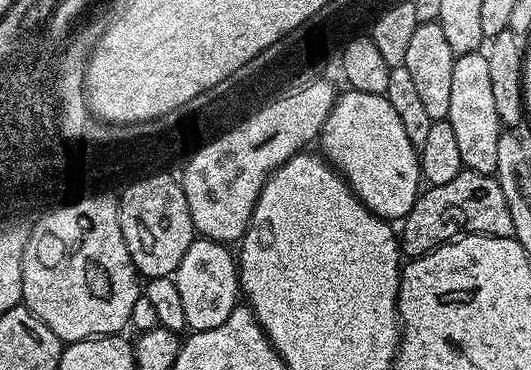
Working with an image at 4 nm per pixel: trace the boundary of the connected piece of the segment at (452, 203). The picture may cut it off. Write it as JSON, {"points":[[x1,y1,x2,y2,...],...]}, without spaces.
{"points":[[464,168,449,184,427,186,401,222,401,250,408,259,420,258,464,234,514,238,513,221,501,184,495,176]]}

